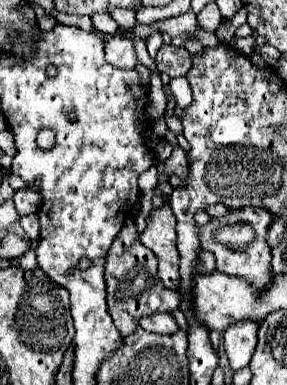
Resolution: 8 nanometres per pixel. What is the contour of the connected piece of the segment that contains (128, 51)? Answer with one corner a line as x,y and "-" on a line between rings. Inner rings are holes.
115,37
109,43
105,43
105,57
113,67
119,69
135,69
137,55
133,39
127,37

